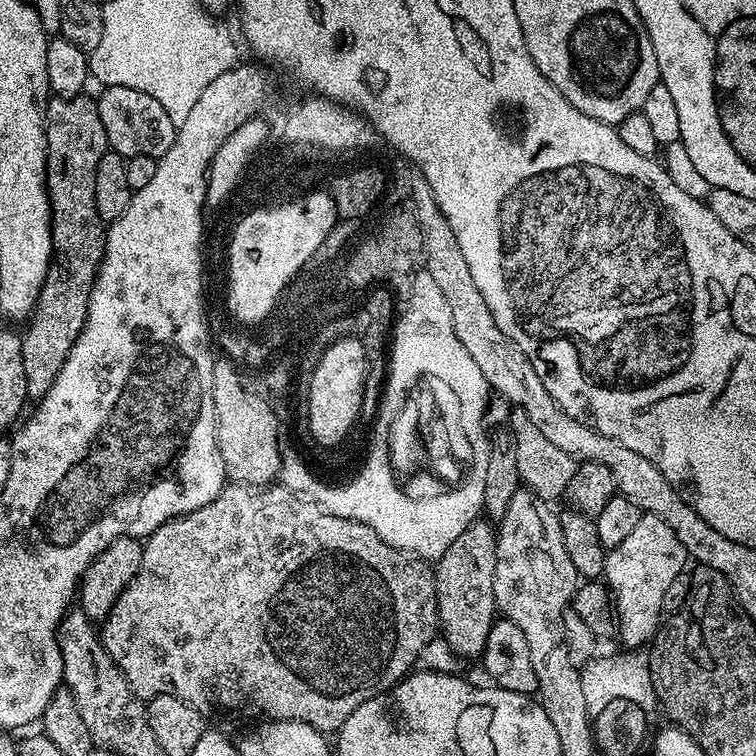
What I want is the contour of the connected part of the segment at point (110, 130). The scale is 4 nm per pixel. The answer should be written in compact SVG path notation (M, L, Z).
M107 86L98 96L96 105L102 118L102 126L106 126L106 138L111 151L119 156L154 156L161 157L174 146L178 125L170 122L170 114L162 110L150 94L142 94L142 90L130 90L130 86Z

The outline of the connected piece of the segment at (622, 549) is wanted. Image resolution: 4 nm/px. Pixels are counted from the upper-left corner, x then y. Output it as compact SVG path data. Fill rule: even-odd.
M651 514L641 515L632 533L605 555L603 579L610 589L614 620L625 649L647 645L657 635L662 624L666 589L680 572L685 571L687 564L684 563L689 563L689 560L688 551L682 542L678 542L674 530L661 516Z

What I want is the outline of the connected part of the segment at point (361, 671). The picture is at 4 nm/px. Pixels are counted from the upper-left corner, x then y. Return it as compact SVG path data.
M225 483L224 489L220 491L218 498L214 498L214 502L210 502L185 516L176 516L173 520L166 521L162 526L158 526L158 530L154 530L146 537L143 546L142 566L138 566L138 574L134 574L132 581L122 590L118 602L114 602L110 614L102 621L102 627L99 629L98 635L112 661L122 670L122 674L134 690L134 694L145 702L151 700L153 696L172 694L182 698L182 702L194 706L194 710L201 712L205 718L212 718L212 716L260 716L256 718L263 718L265 721L301 720L310 726L314 726L320 732L332 734L340 729L342 722L346 722L346 718L350 718L350 714L354 714L354 710L358 710L358 706L362 706L362 702L387 692L398 681L409 675L413 671L414 665L419 661L420 652L431 640L437 639L438 636L440 615L436 605L436 574L435 571L430 570L429 561L422 560L419 556L403 552L401 548L395 548L386 542L382 542L382 538L378 538L378 534L374 534L374 530L370 530L370 526L366 526L362 522L347 520L341 516L331 516L329 512L323 511L316 501L305 498L298 492L291 492L290 489L283 486Z

